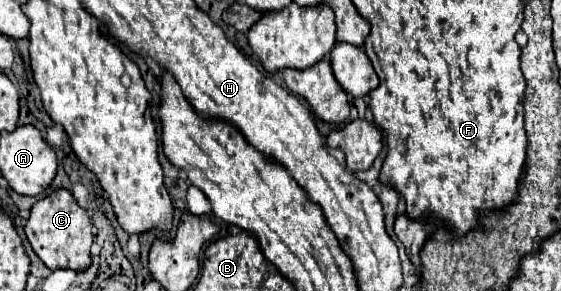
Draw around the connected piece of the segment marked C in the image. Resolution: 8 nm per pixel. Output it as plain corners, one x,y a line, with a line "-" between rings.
57,188
33,204
31,216
25,224
25,234
35,254
51,270
57,270
57,268
85,270
91,264
89,250
93,244
93,224
87,212
77,204
73,194
65,188

